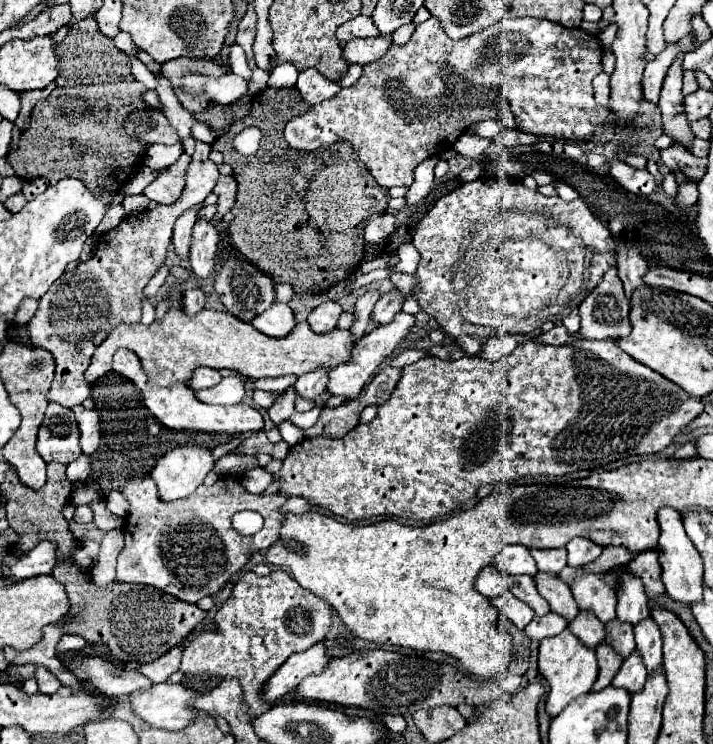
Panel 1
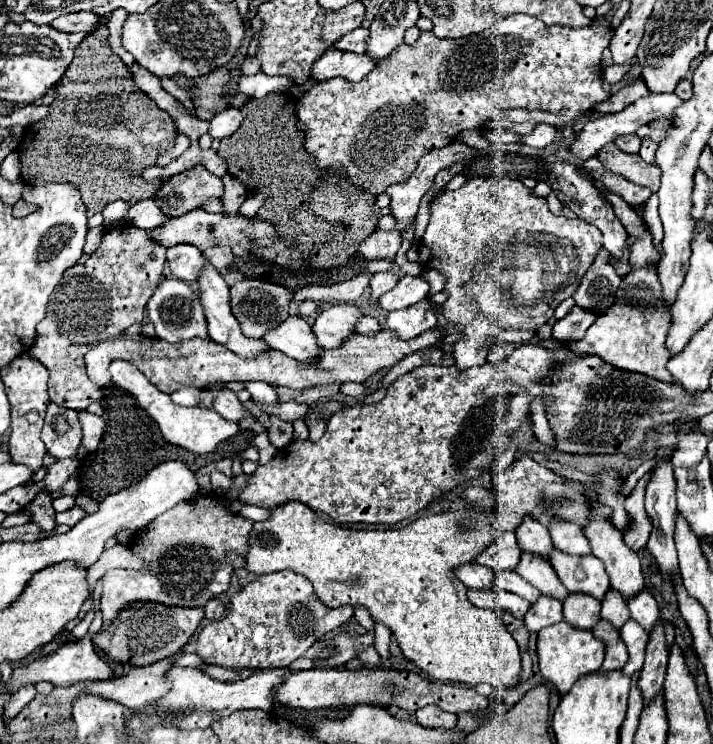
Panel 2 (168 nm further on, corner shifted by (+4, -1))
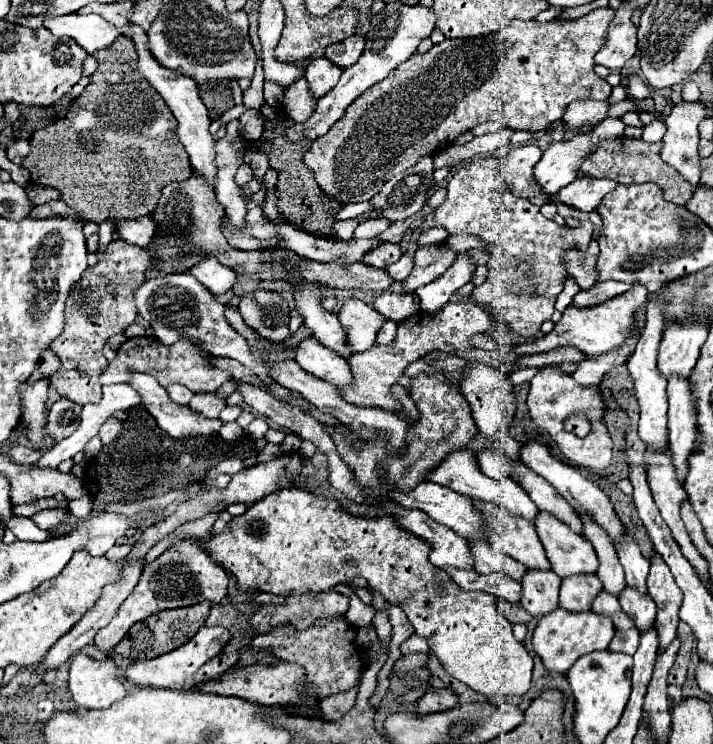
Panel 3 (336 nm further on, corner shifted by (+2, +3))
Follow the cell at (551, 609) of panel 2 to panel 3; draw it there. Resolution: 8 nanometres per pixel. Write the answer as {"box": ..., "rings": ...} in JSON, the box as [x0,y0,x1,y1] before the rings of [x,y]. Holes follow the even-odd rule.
{"box":[520,570,560,616],"rings":[[[526,570],[522,578],[520,604],[532,616],[544,616],[558,606],[560,576],[552,570]]]}

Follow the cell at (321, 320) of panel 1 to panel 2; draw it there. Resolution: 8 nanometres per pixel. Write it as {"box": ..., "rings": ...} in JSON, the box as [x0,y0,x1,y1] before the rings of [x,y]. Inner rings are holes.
{"box":[312,304,362,348],"rings":[[[334,304],[318,314],[312,332],[316,334],[320,346],[336,348],[354,330],[354,324],[360,318],[362,312],[354,304]]]}

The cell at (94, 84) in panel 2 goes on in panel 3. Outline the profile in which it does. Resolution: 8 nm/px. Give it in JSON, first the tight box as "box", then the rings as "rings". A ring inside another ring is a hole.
{"box":[22,36,192,222],"rings":[[[126,36],[118,38],[114,46],[96,54],[98,70],[92,82],[78,96],[68,116],[36,130],[30,138],[30,154],[22,162],[32,176],[32,184],[52,186],[62,192],[62,200],[80,212],[88,222],[104,222],[106,218],[138,218],[150,216],[158,204],[162,188],[170,182],[190,178],[192,166],[186,150],[176,136],[176,118],[170,114],[162,96],[138,74],[134,42]]]}

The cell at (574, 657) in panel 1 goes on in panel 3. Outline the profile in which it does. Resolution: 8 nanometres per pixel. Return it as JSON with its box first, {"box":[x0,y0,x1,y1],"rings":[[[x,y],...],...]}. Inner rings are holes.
{"box":[532,606,614,674],"rings":[[[558,606],[558,610],[552,610],[550,614],[544,614],[538,620],[534,636],[532,636],[532,646],[548,670],[566,674],[568,668],[580,656],[590,654],[594,650],[606,650],[612,638],[614,638],[614,624],[610,622],[610,618],[594,614],[592,610],[582,612],[582,614],[574,614],[574,612],[562,610]]]}

